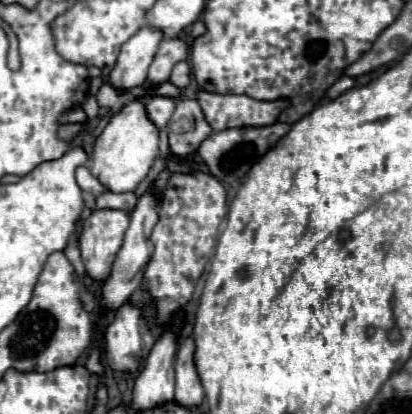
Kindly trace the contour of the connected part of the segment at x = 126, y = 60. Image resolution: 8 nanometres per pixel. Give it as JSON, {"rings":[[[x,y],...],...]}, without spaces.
{"rings":[[[141,28],[119,50],[117,62],[109,74],[107,84],[119,90],[131,90],[145,84],[149,64],[157,52],[163,34],[157,28]]]}

